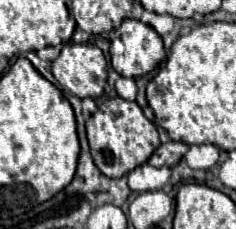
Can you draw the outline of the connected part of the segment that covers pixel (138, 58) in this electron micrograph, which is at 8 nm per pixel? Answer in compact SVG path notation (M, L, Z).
M124 20L112 42L118 46L118 52L110 54L112 68L124 78L136 80L152 72L166 56L160 34L140 20Z

